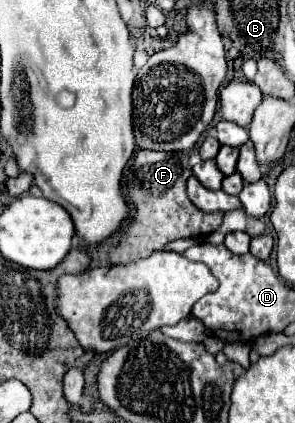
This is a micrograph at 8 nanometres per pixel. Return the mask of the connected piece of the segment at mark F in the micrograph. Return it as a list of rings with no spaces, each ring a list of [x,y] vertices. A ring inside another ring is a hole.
[[[143,149],[137,151],[121,179],[125,201],[131,209],[131,215],[123,229],[121,241],[115,245],[115,251],[109,253],[109,261],[113,265],[125,265],[143,259],[153,251],[161,251],[169,241],[175,239],[207,237],[221,225],[221,213],[201,213],[195,205],[191,205],[185,187],[191,175],[193,173],[185,153],[163,153]]]

